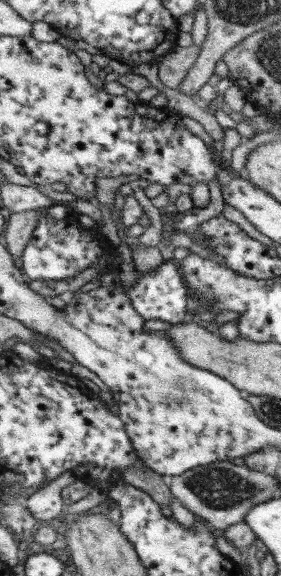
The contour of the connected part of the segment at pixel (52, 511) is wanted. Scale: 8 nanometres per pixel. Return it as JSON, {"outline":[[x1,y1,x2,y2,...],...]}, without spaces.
{"outline":[[71,471,61,474,59,478,52,480,27,497,24,504,37,520,52,521,59,516,63,508,62,490,76,480]]}

